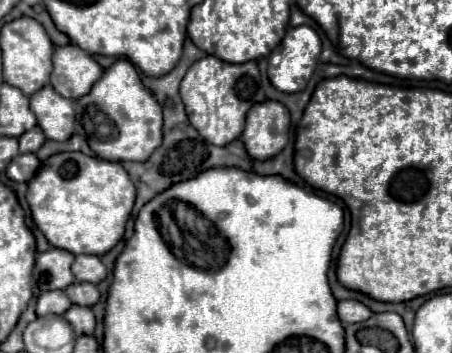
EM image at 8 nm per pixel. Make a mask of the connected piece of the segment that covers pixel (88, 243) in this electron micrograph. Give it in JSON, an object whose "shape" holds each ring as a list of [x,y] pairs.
{"shape":[[[79,151],[55,153],[41,163],[41,169],[29,181],[27,203],[35,225],[51,245],[73,255],[103,255],[125,233],[125,223],[135,203],[135,185],[121,163],[89,157]]]}

